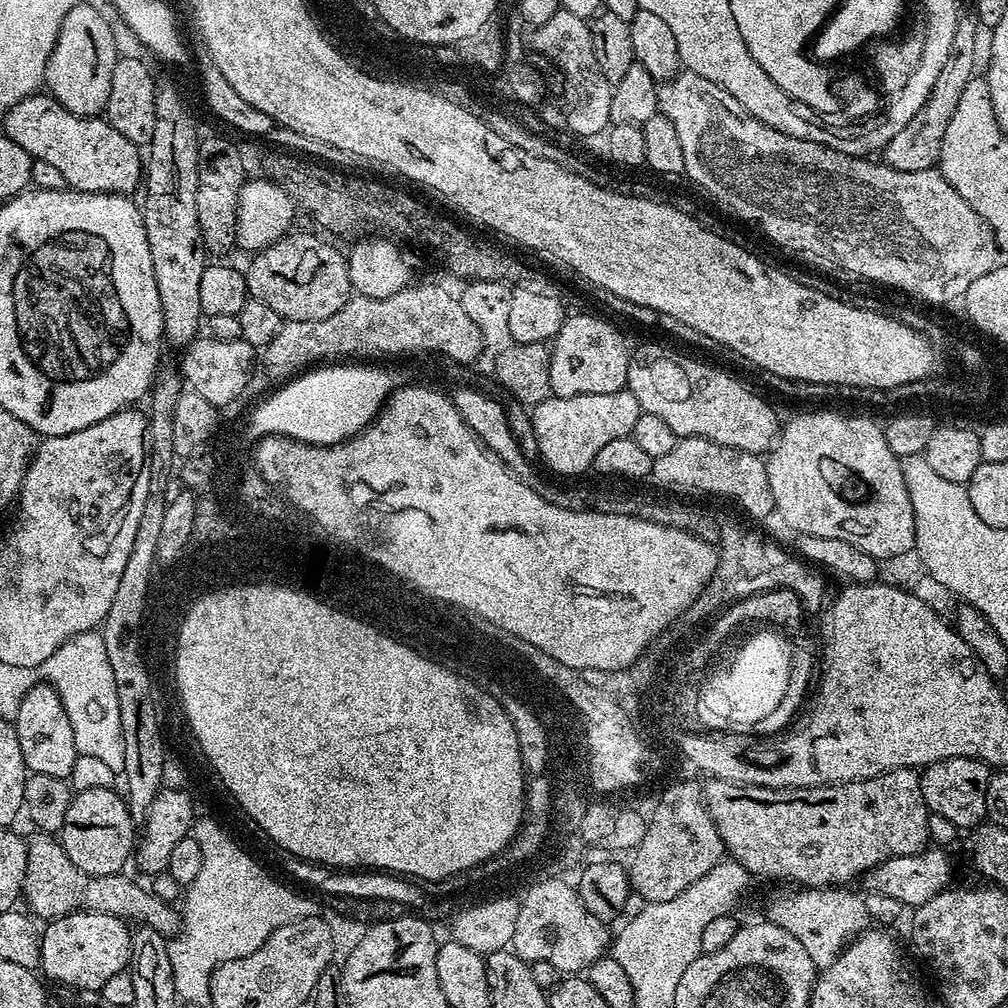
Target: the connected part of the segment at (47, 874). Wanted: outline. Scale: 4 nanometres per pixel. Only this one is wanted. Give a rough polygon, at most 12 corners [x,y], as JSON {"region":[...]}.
{"region":[[52,834],[28,836],[22,900],[49,922],[101,912],[171,938],[175,903],[127,874],[83,873]]}

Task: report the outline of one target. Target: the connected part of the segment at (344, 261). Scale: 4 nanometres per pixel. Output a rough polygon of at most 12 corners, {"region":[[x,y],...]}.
{"region":[[289,231],[251,257],[249,297],[318,322],[352,299],[347,255]]}

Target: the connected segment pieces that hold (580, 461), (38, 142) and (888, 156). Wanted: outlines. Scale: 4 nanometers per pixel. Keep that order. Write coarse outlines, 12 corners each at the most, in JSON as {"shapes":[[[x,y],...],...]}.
{"shapes":[[[630,391],[551,395],[531,412],[549,470],[580,476],[632,435]],[[33,94],[3,133],[78,192],[130,194],[139,147]],[[963,9],[931,94],[881,149],[896,170],[937,165],[968,84],[989,68],[990,42]]]}

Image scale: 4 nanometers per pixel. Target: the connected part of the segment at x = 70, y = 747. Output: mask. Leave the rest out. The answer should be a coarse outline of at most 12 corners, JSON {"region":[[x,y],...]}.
{"region":[[51,687],[26,693],[14,717],[29,773],[67,781],[74,726]]}

